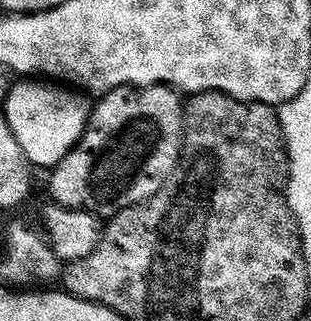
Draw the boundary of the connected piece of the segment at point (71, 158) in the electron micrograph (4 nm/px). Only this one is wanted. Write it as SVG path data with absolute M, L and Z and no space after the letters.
M144 85L109 89L93 102L84 131L74 148L49 170L49 200L66 209L86 209L89 213L97 213L102 219L113 217L129 205L142 204L153 193L160 191L168 175L172 175L172 171L178 166L182 154L183 120L183 98L179 90L171 86Z

